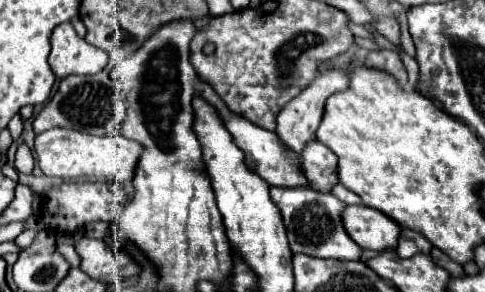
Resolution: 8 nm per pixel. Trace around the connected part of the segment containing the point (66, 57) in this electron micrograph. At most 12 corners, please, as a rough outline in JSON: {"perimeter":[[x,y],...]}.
{"perimeter":[[71,24],[51,34],[49,66],[59,80],[97,74],[107,54]]}

